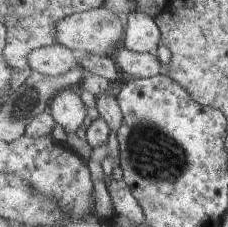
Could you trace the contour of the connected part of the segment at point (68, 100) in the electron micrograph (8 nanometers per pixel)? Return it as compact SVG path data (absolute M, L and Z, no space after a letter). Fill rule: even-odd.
M62 90L56 94L50 104L54 120L64 128L67 134L76 134L78 128L88 118L88 108L84 100L74 90Z

